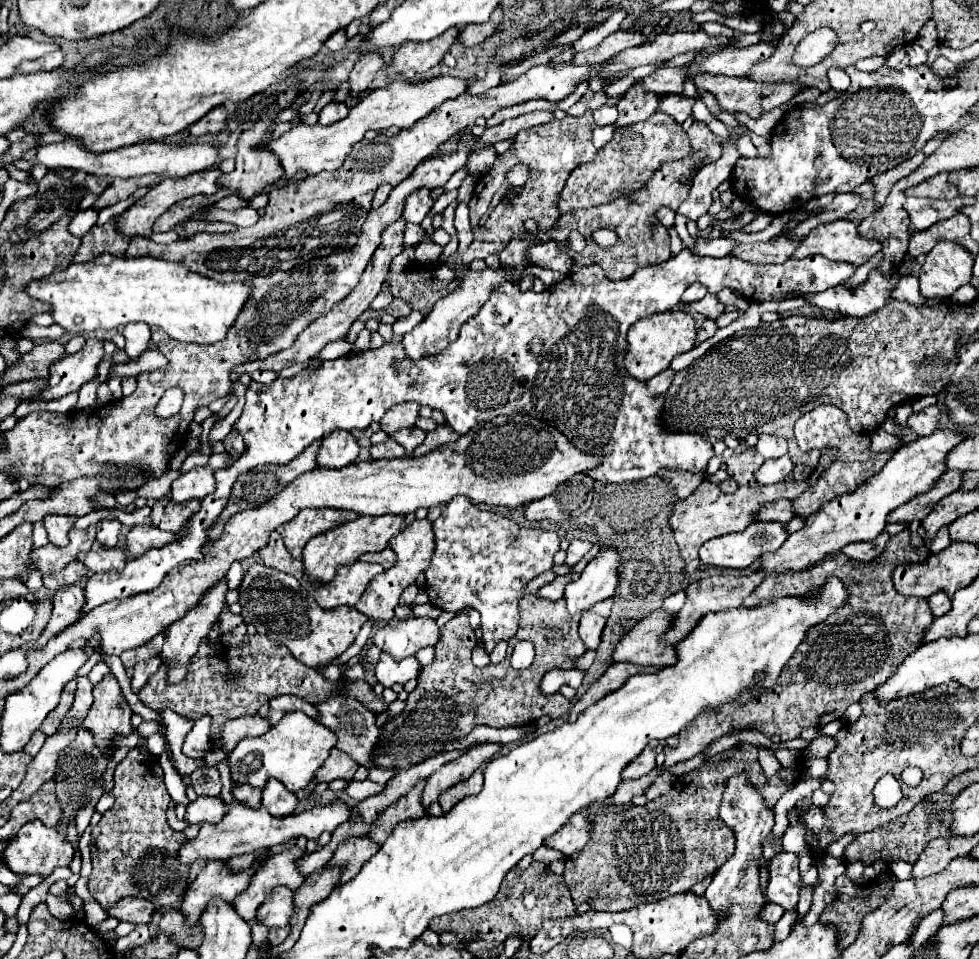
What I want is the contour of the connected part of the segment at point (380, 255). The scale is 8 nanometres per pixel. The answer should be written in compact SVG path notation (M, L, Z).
M404 218L396 220L396 224L390 224L386 230L384 230L384 236L382 236L382 244L376 248L372 260L368 262L362 278L360 278L360 284L344 298L340 300L340 304L336 304L328 314L316 318L308 328L304 328L304 332L296 338L296 344L292 344L292 348L286 348L286 350L280 350L272 356L268 356L266 360L254 360L254 362L246 362L246 364L240 364L236 368L232 368L232 372L236 374L252 374L254 370L272 370L272 372L280 372L282 368L288 368L292 364L298 364L298 362L306 362L310 358L314 358L328 342L332 340L338 340L338 338L344 338L350 330L350 326L354 324L354 320L358 320L358 316L362 312L368 310L370 302L376 298L376 294L380 292L380 286L386 278L386 272L390 268L390 262L394 256L398 256L402 250L404 250Z

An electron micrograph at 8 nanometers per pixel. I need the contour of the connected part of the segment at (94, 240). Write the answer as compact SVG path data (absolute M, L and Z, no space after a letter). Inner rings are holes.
M112 218L104 226L92 226L92 230L82 236L82 244L80 244L78 252L74 254L72 262L88 262L88 260L100 256L102 252L108 252L112 256L126 256L130 238L122 236L116 230L114 220L116 218Z

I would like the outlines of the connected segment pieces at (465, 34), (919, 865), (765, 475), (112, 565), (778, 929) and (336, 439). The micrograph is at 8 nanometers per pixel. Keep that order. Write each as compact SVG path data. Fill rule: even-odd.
M496 8L496 10L492 12L492 16L490 16L488 22L464 26L464 28L460 30L460 34L458 34L458 42L460 42L462 46L478 46L478 44L484 42L490 34L494 34L500 18L502 18L502 10Z
M944 838L930 840L924 852L918 856L918 860L912 866L912 878L926 878L926 876L938 874L946 868L946 864L948 864L946 840Z
M782 456L782 458L772 458L766 460L756 472L754 478L758 484L774 484L784 480L786 474L790 474L794 470L794 464L790 460L790 456Z
M94 540L92 550L86 552L84 556L78 556L80 562L86 564L86 568L90 572L110 572L110 570L120 570L126 566L128 562L128 552L120 546L114 548L106 548L102 546L98 540Z
M785 911L782 918L775 924L775 933L774 938L775 942L781 942L786 939L791 932L792 925L798 917L797 912L794 911Z
M332 432L332 436L326 436L322 440L320 452L318 452L318 466L326 468L344 468L348 464L354 464L358 458L358 444L350 432Z

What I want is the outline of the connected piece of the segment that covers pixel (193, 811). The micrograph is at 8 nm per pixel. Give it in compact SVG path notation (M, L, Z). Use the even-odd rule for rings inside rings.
M200 796L192 804L188 804L184 820L190 826L216 824L216 822L222 820L224 812L226 812L226 806L224 806L224 802L220 798L204 798L204 796Z

